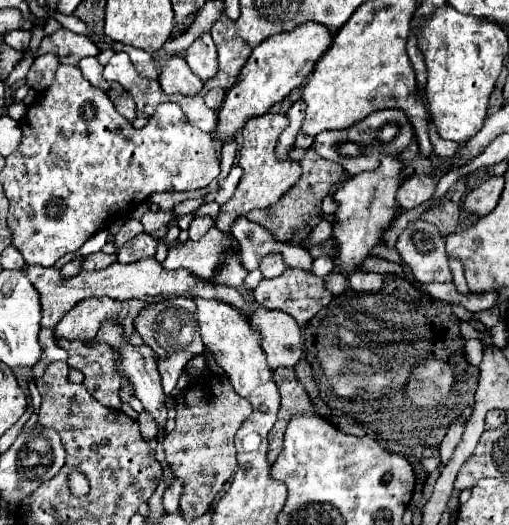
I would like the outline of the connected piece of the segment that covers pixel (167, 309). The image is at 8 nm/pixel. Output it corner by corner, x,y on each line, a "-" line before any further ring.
174,297
166,303
148,305
136,319
134,319
136,333
144,339
144,345
148,345
158,355
158,371
162,377
164,393
170,395
176,387
176,381
180,373
184,371
184,365
194,357
202,355
206,351
200,333
198,333
198,321
196,321
196,303
190,297

